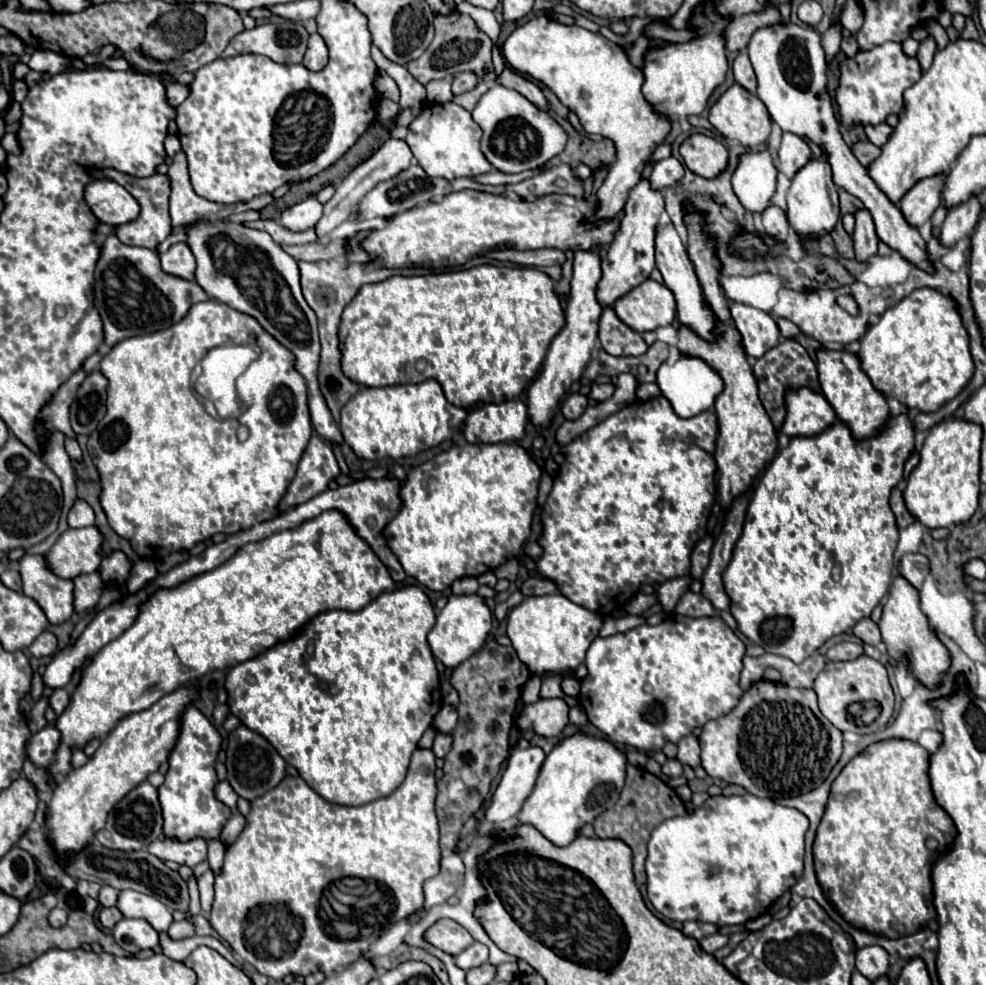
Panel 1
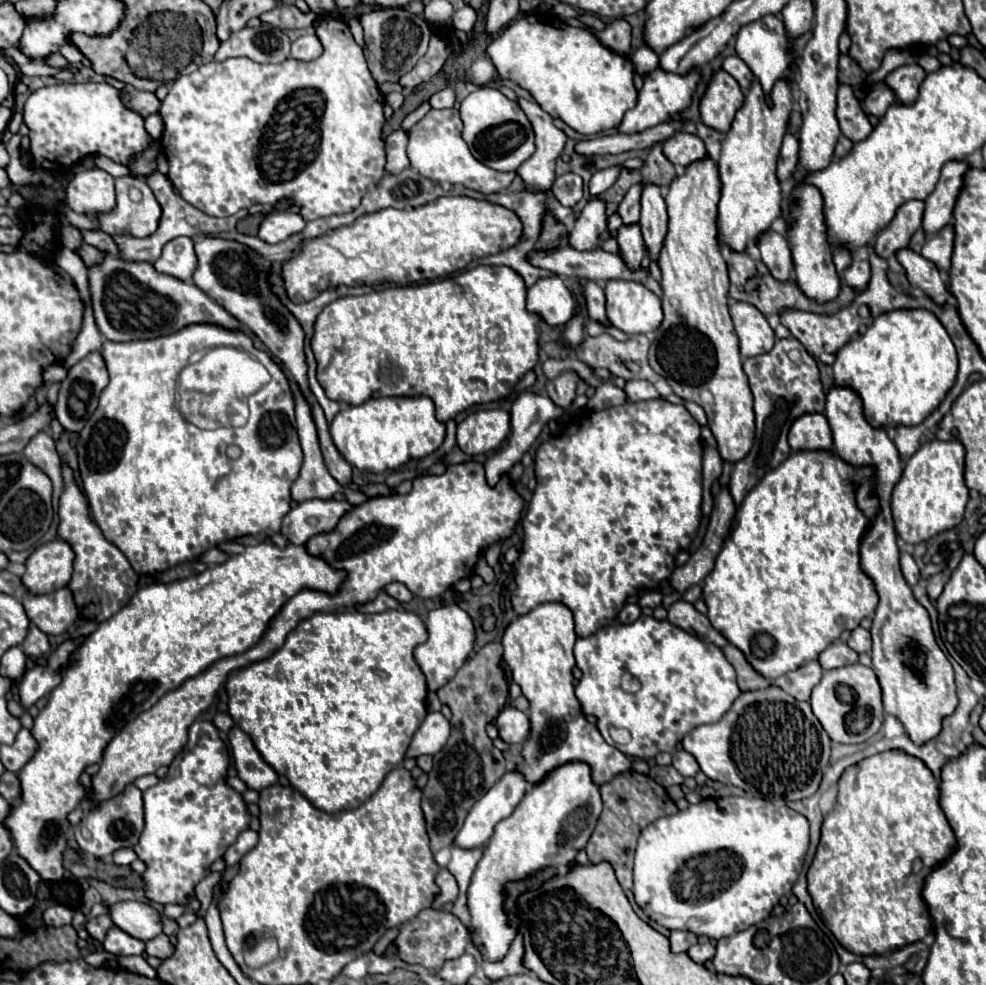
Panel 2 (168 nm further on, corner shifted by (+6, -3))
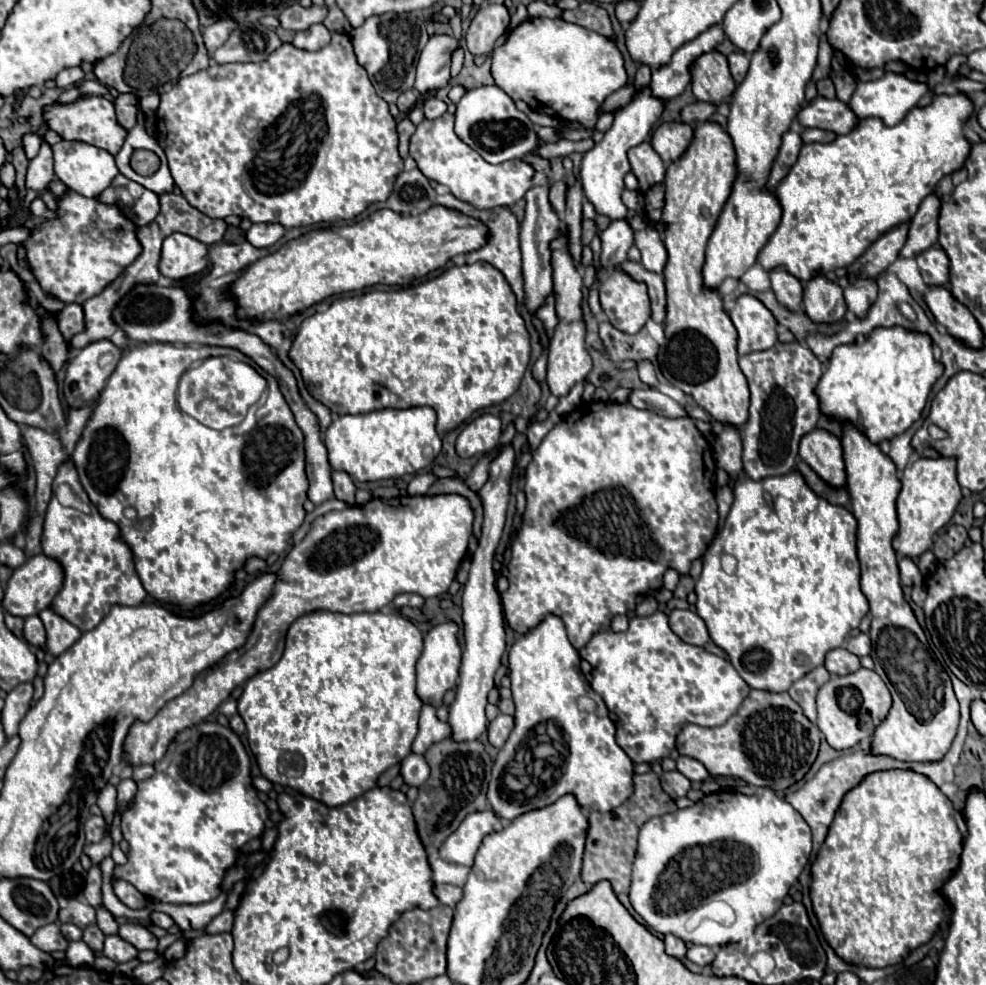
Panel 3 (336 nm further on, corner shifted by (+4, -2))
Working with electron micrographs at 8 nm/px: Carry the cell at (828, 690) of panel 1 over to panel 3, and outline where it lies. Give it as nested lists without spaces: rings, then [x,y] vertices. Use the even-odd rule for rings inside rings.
[[[859,669],[847,677],[831,677],[817,695],[817,727],[833,749],[849,749],[861,739],[871,737],[873,729],[887,717],[891,693],[883,679],[869,669]]]

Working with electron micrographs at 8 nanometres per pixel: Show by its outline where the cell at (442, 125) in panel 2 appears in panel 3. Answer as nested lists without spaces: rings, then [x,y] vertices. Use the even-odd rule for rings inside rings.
[[[445,113],[435,121],[423,121],[417,125],[417,131],[411,137],[409,153],[417,159],[417,167],[427,179],[433,179],[445,185],[453,197],[469,203],[475,209],[495,209],[495,207],[511,207],[525,199],[525,193],[531,189],[535,171],[523,159],[511,159],[503,163],[487,163],[479,153],[475,153],[469,145],[459,141],[453,131],[453,115]]]

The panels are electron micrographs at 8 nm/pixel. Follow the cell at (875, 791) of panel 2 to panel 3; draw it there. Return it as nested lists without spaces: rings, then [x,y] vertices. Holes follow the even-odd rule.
[[[879,771],[871,773],[871,777],[865,777],[847,797],[843,799],[843,805],[839,807],[839,813],[835,815],[835,821],[829,827],[829,835],[825,843],[821,845],[821,851],[817,859],[811,865],[811,901],[813,901],[813,911],[817,915],[819,927],[827,939],[827,943],[833,947],[833,951],[849,965],[863,965],[863,967],[887,967],[887,965],[897,965],[901,963],[913,949],[925,945],[937,931],[939,923],[949,915],[949,903],[941,895],[943,883],[955,873],[959,867],[963,851],[963,835],[957,829],[955,823],[955,809],[951,801],[939,791],[939,787],[925,775],[919,775],[915,771]]]

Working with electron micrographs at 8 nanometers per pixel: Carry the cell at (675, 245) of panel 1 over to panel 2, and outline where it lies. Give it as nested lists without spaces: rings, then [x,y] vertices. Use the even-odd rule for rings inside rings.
[[[647,184],[643,190],[639,222],[641,222],[641,232],[643,232],[643,240],[649,250],[649,256],[651,260],[657,262],[669,228],[667,228],[665,200],[663,200],[661,188],[655,184]]]

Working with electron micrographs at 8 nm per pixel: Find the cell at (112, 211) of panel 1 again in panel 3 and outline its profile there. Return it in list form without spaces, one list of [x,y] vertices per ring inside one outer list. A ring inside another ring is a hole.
[[[61,139],[59,143],[51,145],[53,149],[53,165],[55,165],[55,175],[69,187],[75,189],[77,193],[83,193],[85,197],[97,197],[101,195],[103,189],[113,181],[113,177],[119,173],[115,159],[109,151],[93,147],[83,141],[65,141]]]

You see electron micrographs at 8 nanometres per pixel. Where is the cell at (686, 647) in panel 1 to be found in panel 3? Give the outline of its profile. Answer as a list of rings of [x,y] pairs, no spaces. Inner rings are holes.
[[[657,611],[651,617],[635,617],[629,621],[629,629],[625,633],[599,633],[595,635],[587,647],[579,651],[579,655],[591,663],[593,691],[605,701],[607,709],[619,717],[617,721],[617,743],[631,757],[633,763],[653,763],[669,757],[675,749],[675,737],[685,723],[695,723],[701,727],[717,727],[723,725],[749,695],[747,683],[735,673],[733,665],[723,657],[703,651],[701,647],[687,645],[671,633],[667,623],[667,615]]]

